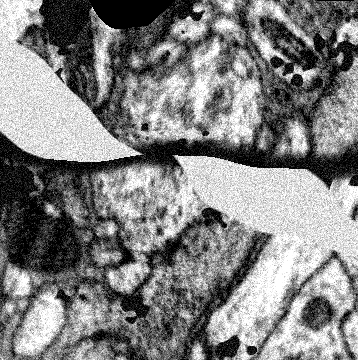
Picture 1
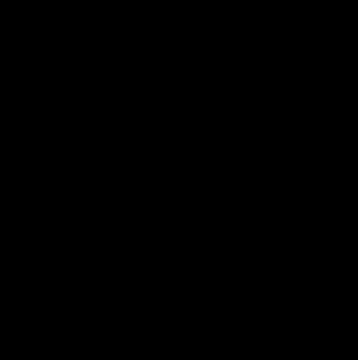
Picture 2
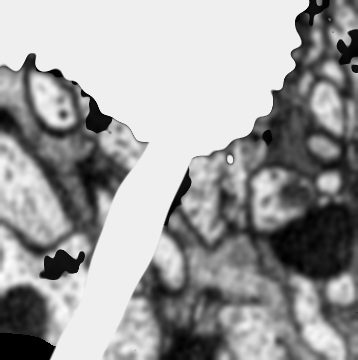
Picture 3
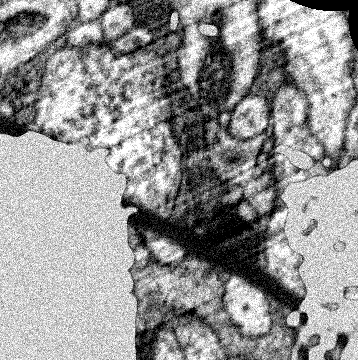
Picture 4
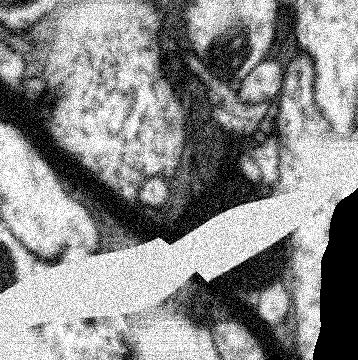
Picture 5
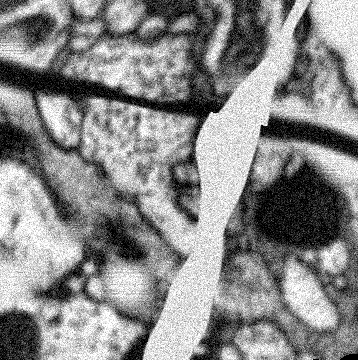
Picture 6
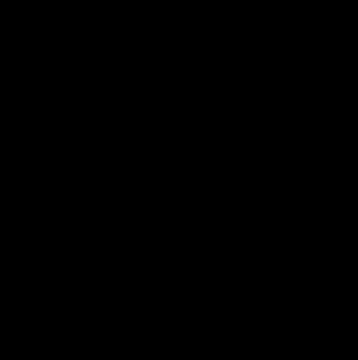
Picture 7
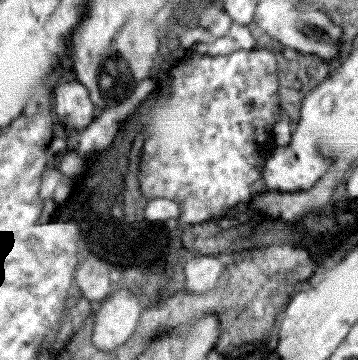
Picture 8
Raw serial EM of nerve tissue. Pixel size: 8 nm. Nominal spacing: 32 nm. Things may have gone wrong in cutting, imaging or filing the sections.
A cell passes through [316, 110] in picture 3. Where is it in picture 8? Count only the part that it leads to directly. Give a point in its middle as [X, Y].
[74, 110]

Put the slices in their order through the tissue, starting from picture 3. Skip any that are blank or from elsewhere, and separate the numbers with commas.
3, 6, 1, 4, 5, 8

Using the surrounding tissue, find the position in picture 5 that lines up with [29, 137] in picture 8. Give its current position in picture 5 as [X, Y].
[298, 128]

